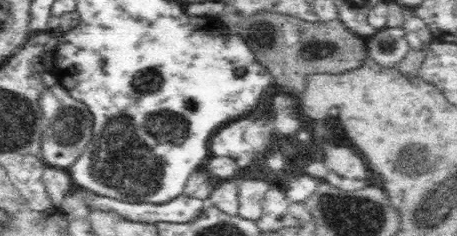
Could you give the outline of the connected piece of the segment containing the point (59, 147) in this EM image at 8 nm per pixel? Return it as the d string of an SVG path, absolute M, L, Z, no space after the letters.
M60 84L51 89L43 88L38 103L43 112L40 159L43 160L46 167L68 171L83 155L86 145L91 141L93 117L86 105L74 100Z

